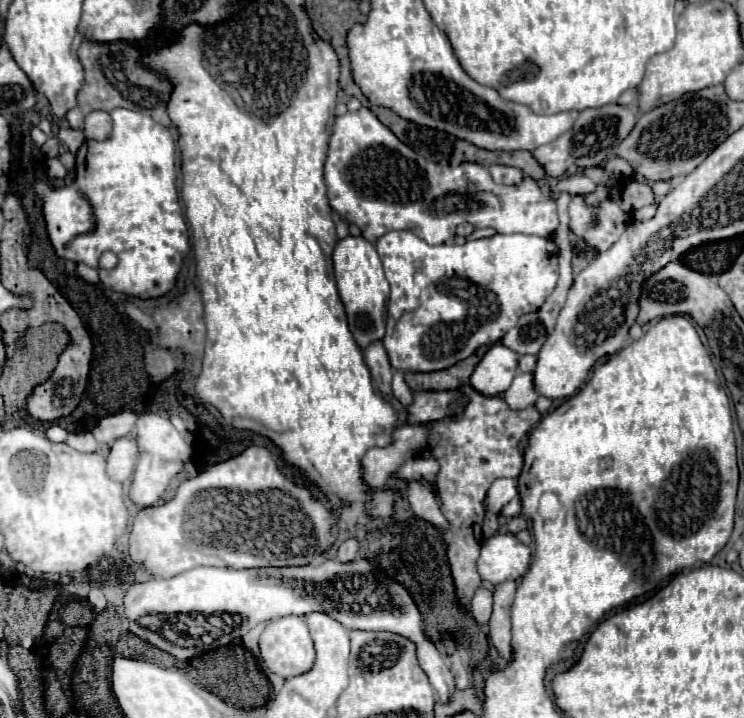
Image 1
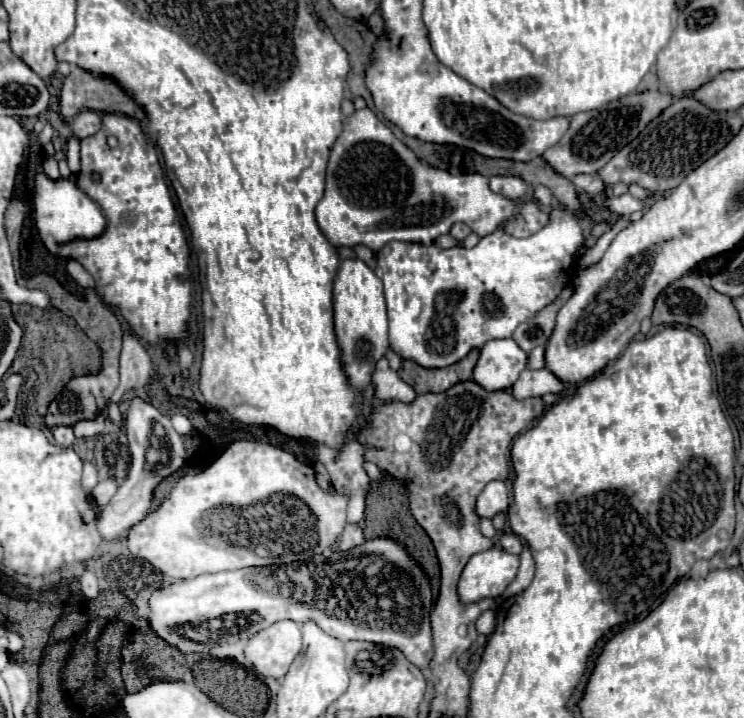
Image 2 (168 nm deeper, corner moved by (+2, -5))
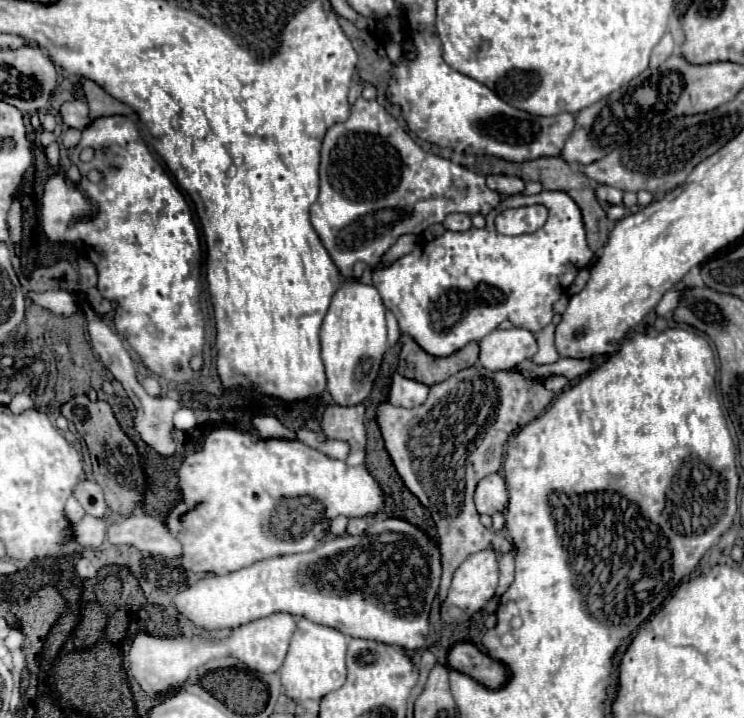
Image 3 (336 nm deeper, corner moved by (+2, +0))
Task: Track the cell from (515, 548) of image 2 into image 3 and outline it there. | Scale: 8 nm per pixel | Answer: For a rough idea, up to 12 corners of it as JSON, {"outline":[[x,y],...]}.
{"outline":[[515,551],[499,557],[497,595],[503,595],[515,571]]}

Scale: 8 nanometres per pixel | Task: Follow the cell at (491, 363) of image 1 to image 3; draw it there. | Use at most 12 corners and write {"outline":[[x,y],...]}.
{"outline":[[519,327],[495,329],[479,341],[485,369],[513,369],[537,353]]}

